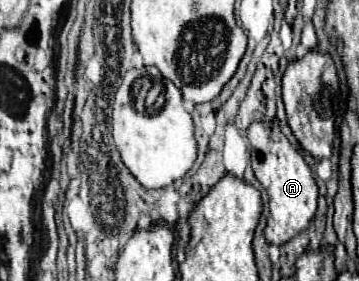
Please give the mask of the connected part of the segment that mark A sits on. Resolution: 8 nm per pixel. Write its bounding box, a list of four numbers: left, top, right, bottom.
[247,122,319,244]

